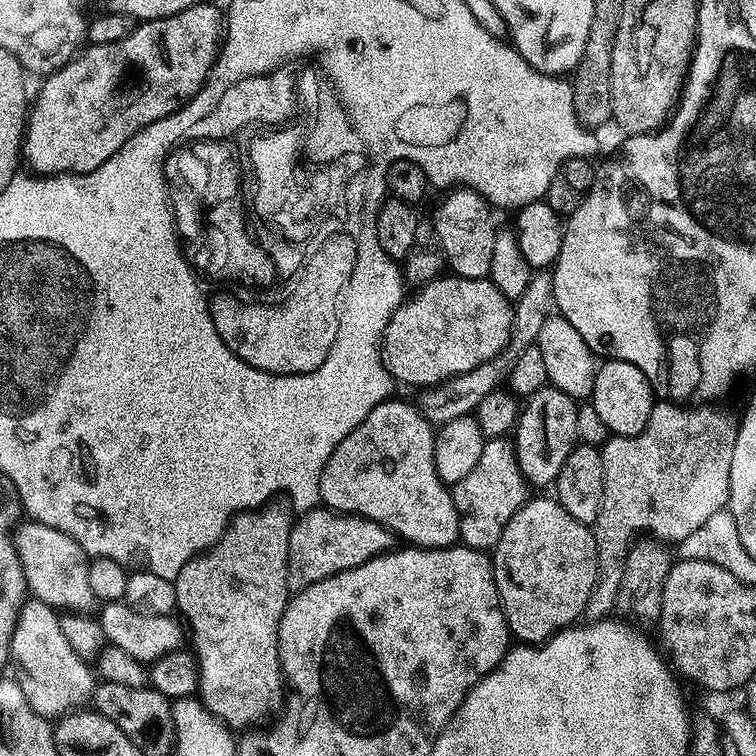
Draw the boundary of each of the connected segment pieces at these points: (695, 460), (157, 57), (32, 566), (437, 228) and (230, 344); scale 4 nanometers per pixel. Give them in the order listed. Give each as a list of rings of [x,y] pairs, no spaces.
[[[656,402],[650,410],[646,426],[636,436],[612,436],[602,444],[602,506],[594,525],[598,571],[596,585],[590,594],[584,616],[597,622],[613,615],[616,606],[618,586],[624,577],[624,567],[633,547],[636,532],[649,532],[657,541],[679,542],[706,522],[710,514],[726,508],[730,494],[730,462],[734,458],[736,428],[724,416],[716,412],[691,412],[679,408],[676,402]]]
[[[201,2],[198,6],[190,6],[190,10],[182,10],[182,14],[174,14],[170,18],[158,18],[157,20],[146,20],[137,23],[132,31],[127,36],[123,36],[118,42],[94,44],[85,47],[84,53],[81,51],[79,54],[76,54],[68,63],[49,75],[43,81],[45,84],[41,86],[40,93],[37,96],[35,93],[34,99],[30,104],[30,111],[24,130],[24,143],[22,145],[23,163],[25,165],[28,163],[33,168],[31,171],[37,177],[56,177],[98,170],[98,166],[102,166],[102,162],[114,158],[114,154],[118,154],[118,150],[122,150],[122,146],[126,142],[130,142],[130,138],[134,138],[134,134],[138,134],[138,130],[150,126],[150,122],[158,122],[162,118],[166,118],[171,112],[177,112],[182,105],[187,104],[191,100],[192,95],[208,81],[208,76],[212,73],[212,66],[216,63],[221,43],[221,9],[219,12],[214,5],[208,4],[208,2]]]
[[[20,522],[12,532],[12,544],[18,554],[18,562],[22,562],[24,581],[28,584],[28,592],[35,599],[46,602],[57,610],[84,610],[94,597],[90,590],[88,565],[90,557],[84,547],[70,534],[62,530],[54,530],[54,526],[46,526],[35,522]]]
[[[465,186],[449,189],[434,214],[434,232],[439,251],[451,268],[453,275],[466,278],[489,277],[491,255],[494,254],[494,238],[497,227],[492,222],[491,205],[480,192]]]
[[[336,240],[336,256],[332,256],[332,244],[328,244],[328,260],[320,260],[320,272],[328,272],[328,276],[312,276],[312,282],[306,282],[301,293],[295,293],[291,305],[286,310],[270,309],[266,305],[254,306],[252,303],[234,302],[234,298],[217,295],[211,301],[212,321],[226,346],[238,358],[242,358],[250,366],[263,372],[281,370],[281,376],[299,376],[301,372],[313,372],[328,360],[330,346],[334,346],[334,338],[338,334],[340,313],[336,304],[340,301],[340,292],[346,286],[350,274],[354,274],[356,251],[352,249],[354,242]]]

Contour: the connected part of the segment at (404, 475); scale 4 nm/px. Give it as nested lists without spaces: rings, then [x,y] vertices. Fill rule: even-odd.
[[[395,398],[383,400],[381,404],[374,406],[374,410],[370,410],[370,414],[364,416],[364,421],[357,428],[350,430],[350,434],[346,434],[346,438],[342,438],[342,442],[338,442],[334,454],[330,454],[320,479],[320,504],[323,507],[332,509],[334,512],[342,512],[346,516],[361,516],[367,520],[378,522],[382,527],[387,528],[393,537],[400,539],[401,536],[404,542],[418,548],[447,548],[455,545],[460,535],[460,519],[452,501],[449,485],[443,484],[440,481],[438,470],[434,466],[435,441],[436,432],[434,431],[434,425],[425,418],[424,413],[420,411],[415,403],[407,404],[406,401],[395,400]]]

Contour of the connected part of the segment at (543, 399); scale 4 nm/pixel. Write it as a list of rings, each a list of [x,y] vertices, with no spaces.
[[[545,386],[523,401],[514,429],[514,447],[517,466],[529,485],[537,484],[540,488],[555,485],[562,462],[566,462],[578,443],[576,431],[580,428],[580,416],[576,406],[575,399],[551,386]]]

